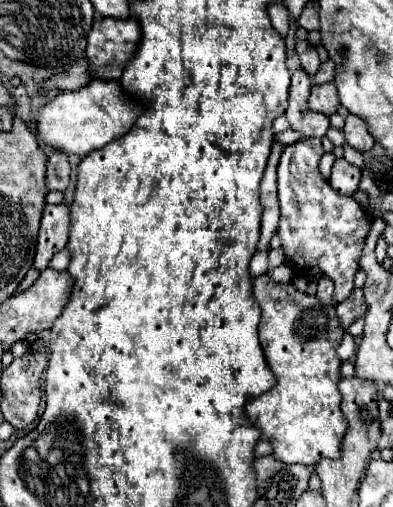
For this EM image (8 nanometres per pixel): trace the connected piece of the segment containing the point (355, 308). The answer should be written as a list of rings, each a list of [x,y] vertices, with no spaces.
[[[356,288],[348,300],[344,300],[344,302],[340,302],[340,304],[336,306],[336,310],[338,310],[338,316],[340,316],[342,328],[348,332],[348,328],[350,328],[360,316],[364,316],[366,310],[368,310],[366,304],[364,304],[364,292],[362,292],[362,288]]]

